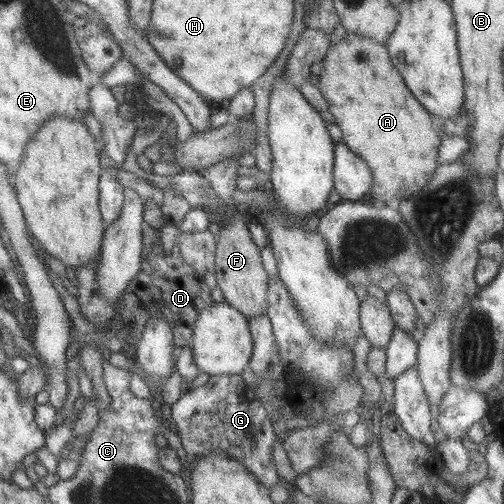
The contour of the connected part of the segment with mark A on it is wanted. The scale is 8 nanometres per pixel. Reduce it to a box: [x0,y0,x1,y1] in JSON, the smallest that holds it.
[317,33,440,203]

